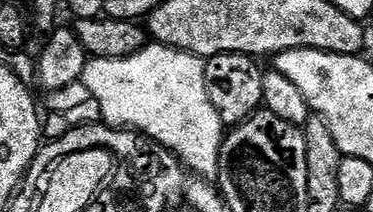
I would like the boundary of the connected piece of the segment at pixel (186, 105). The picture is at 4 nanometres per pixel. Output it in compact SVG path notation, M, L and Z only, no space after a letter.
M155 42L125 60L89 59L84 68L83 84L90 90L95 107L100 107L103 123L117 129L142 132L168 148L189 173L212 178L220 171L220 148L224 144L226 125L218 118L214 102L206 90L205 61L191 52L169 48Z

